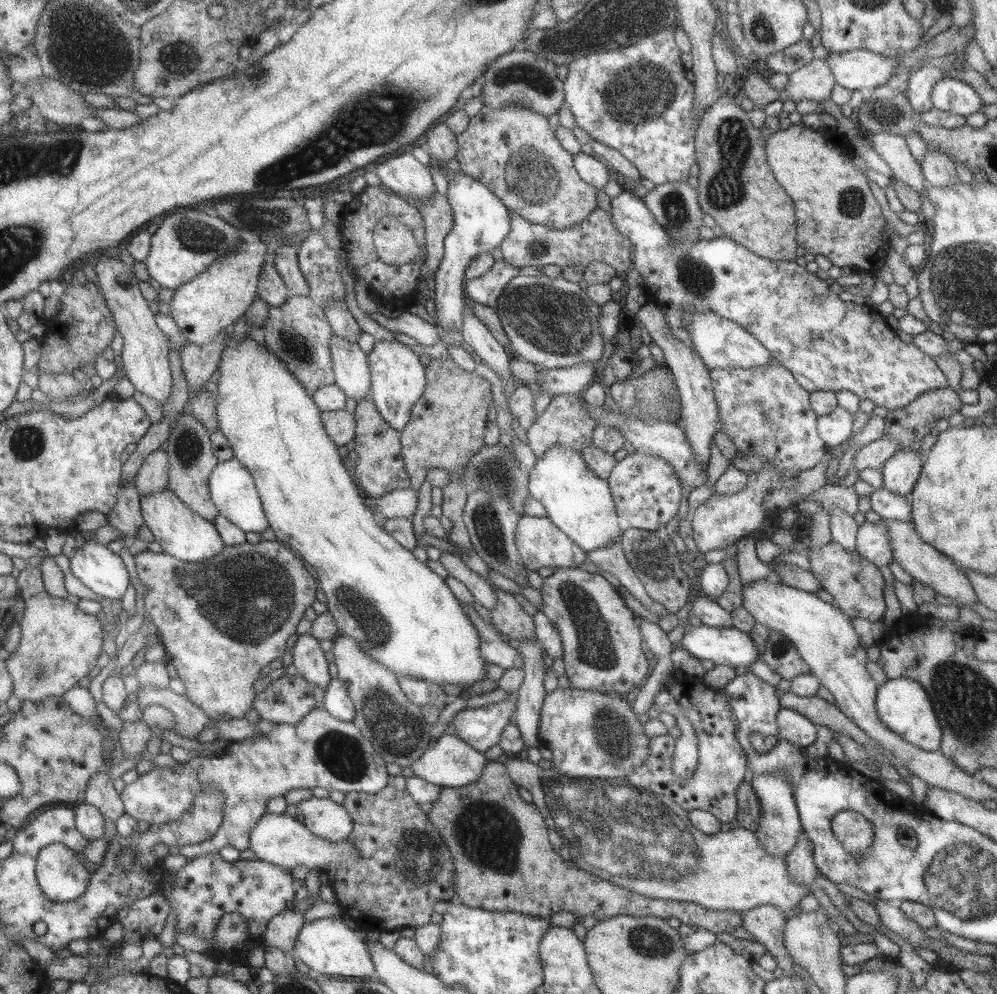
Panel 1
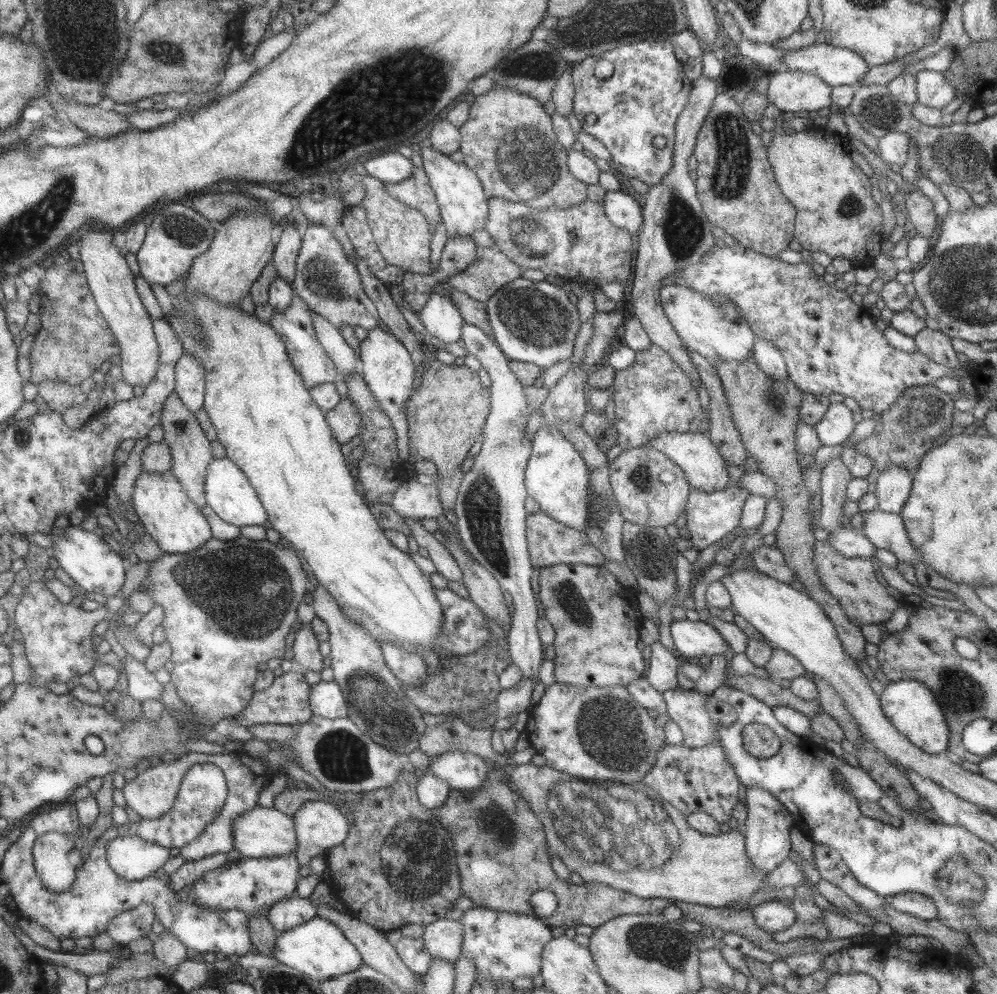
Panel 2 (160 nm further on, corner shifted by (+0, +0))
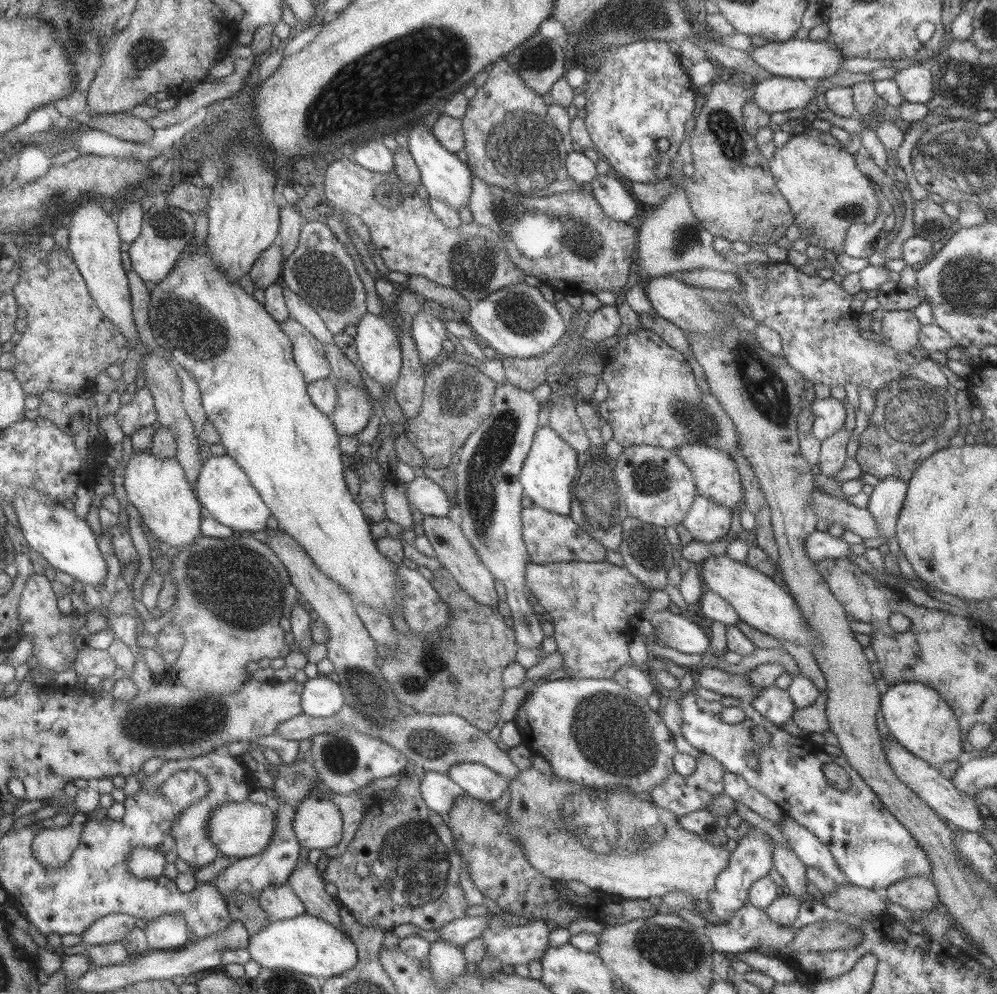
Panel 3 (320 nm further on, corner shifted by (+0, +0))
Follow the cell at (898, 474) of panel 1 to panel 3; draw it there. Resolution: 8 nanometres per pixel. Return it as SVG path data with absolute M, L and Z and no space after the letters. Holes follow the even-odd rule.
M898 478L879 480L868 496L866 509L875 521L881 540L881 552L887 552L887 539L896 531L896 520L906 495L906 483Z

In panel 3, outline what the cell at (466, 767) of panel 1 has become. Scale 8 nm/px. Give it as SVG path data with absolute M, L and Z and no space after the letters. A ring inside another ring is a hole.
M479 763L454 764L446 774L464 790L465 795L483 803L496 801L508 789L508 779Z

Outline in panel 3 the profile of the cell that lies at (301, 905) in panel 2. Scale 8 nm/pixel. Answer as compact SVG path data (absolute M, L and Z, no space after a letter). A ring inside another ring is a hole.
M267 886L257 896L258 905L268 914L270 921L293 918L305 913L302 902L292 889L283 886Z

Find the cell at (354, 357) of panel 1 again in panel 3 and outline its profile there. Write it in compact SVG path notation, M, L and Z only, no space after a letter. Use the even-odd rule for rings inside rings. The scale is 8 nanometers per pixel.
M281 283L281 294L285 306L288 310L288 316L297 321L321 344L334 344L333 335L327 331L327 326L323 325L321 317L314 308L305 304L290 288Z

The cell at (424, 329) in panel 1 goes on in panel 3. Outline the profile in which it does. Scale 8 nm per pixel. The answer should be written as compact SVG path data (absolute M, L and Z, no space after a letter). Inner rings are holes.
M286 204L279 211L280 225L277 240L280 243L284 262L280 272L279 281L290 288L305 304L316 310L321 317L323 325L327 326L327 331L331 335L343 332L344 328L349 325L357 326L360 316L365 310L365 293L363 285L355 273L355 266L351 256L347 253L343 243L337 240L337 237L329 230L326 224L315 221L307 221L299 215L294 205Z

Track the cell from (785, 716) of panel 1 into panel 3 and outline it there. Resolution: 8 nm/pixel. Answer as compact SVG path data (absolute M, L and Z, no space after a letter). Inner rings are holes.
M774 684L762 688L762 691L757 693L750 703L759 714L777 726L787 722L796 707L793 706L788 692L785 689L779 689Z

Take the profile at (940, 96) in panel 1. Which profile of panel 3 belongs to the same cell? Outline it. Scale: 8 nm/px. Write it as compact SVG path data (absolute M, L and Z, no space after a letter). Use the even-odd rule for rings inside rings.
M918 63L897 69L892 79L896 82L905 102L925 104L933 94L931 73L927 64Z

